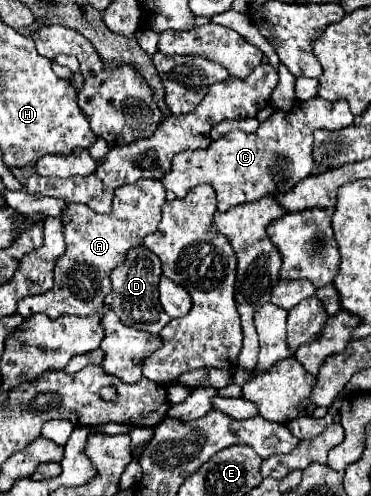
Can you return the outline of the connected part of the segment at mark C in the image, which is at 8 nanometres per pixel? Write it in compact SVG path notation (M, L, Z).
M313 97L309 101L295 101L289 111L275 111L267 121L259 125L255 133L231 131L213 141L207 149L183 151L173 157L171 171L161 179L167 191L173 191L183 199L195 185L211 185L217 193L219 211L229 211L235 205L251 203L267 195L287 193L301 179L313 171L313 131L315 129L341 129L355 121L347 101L325 101Z

